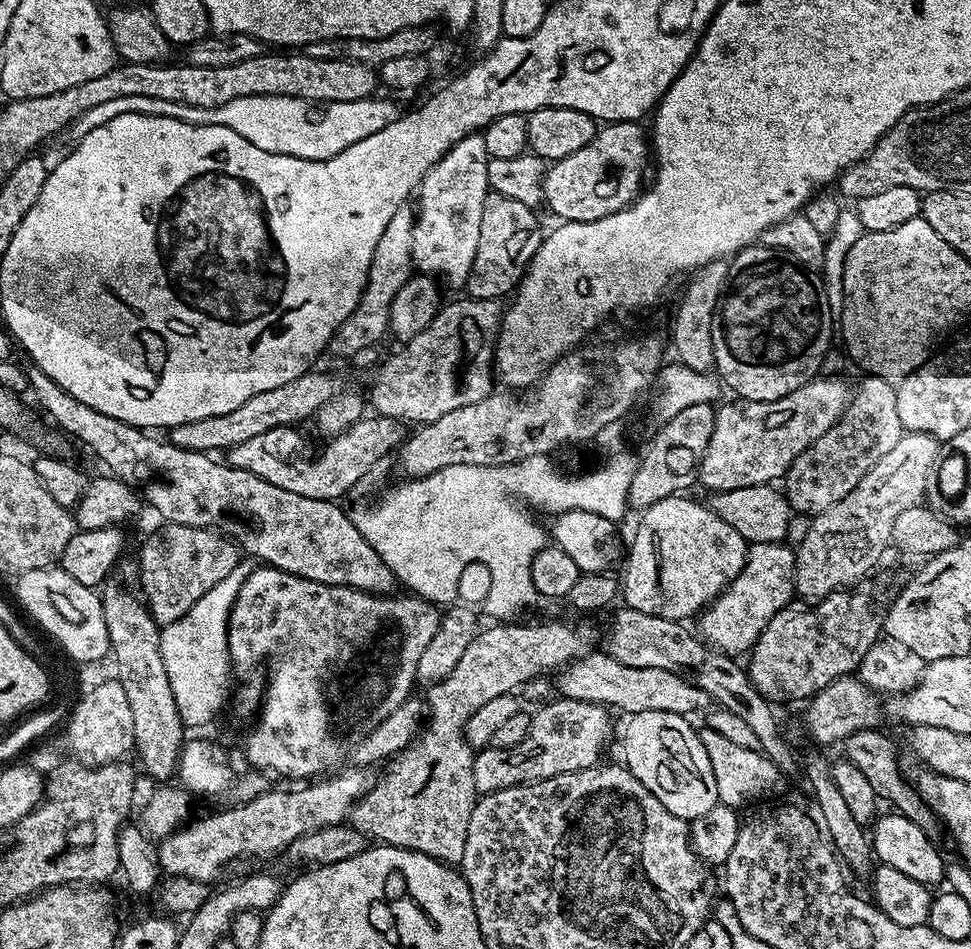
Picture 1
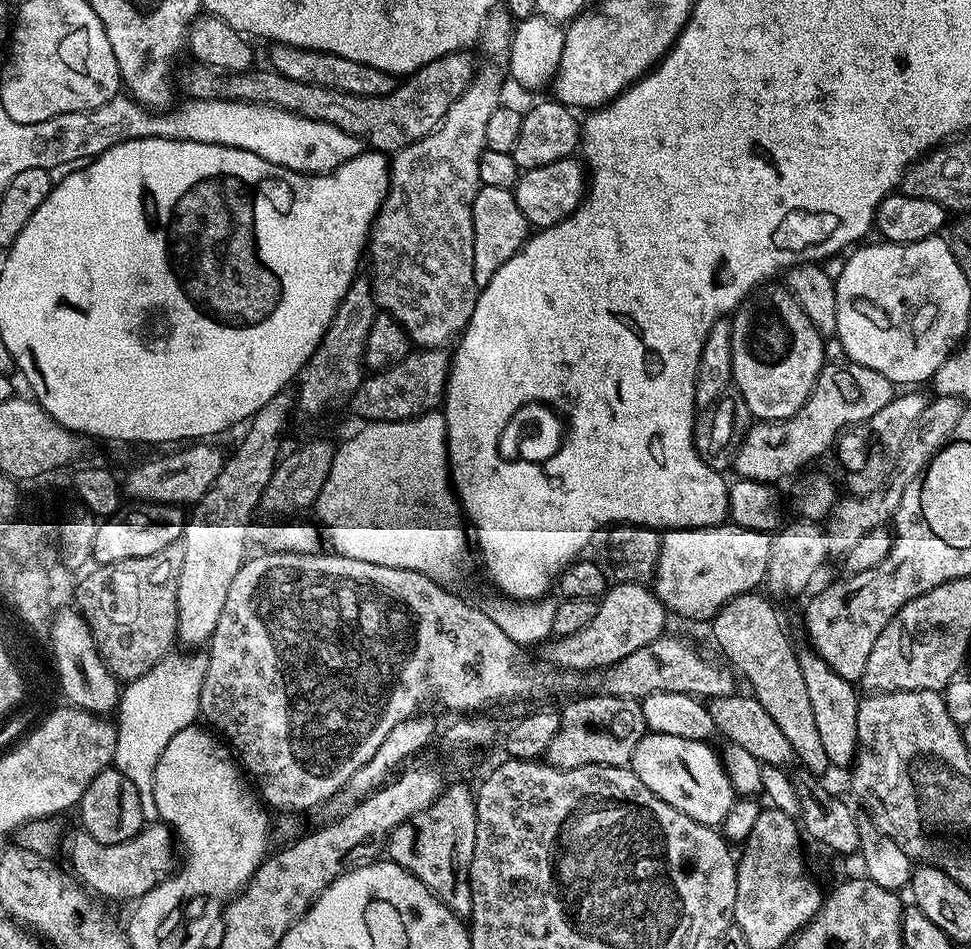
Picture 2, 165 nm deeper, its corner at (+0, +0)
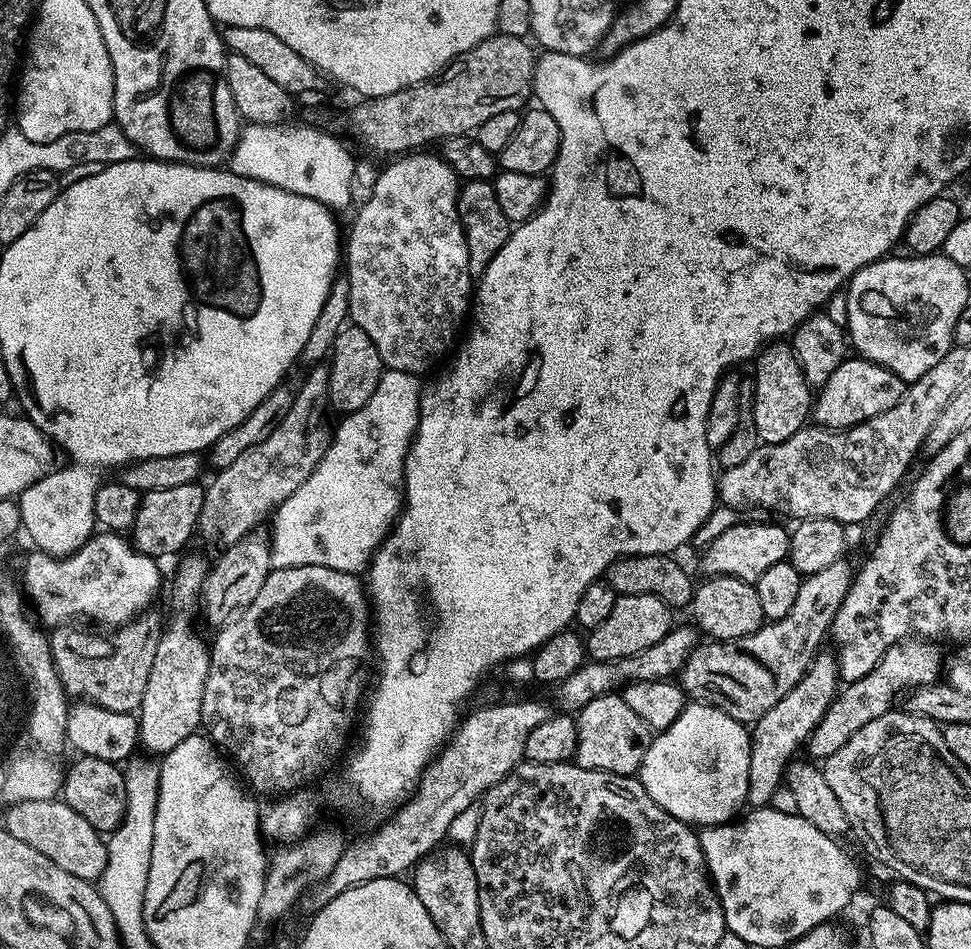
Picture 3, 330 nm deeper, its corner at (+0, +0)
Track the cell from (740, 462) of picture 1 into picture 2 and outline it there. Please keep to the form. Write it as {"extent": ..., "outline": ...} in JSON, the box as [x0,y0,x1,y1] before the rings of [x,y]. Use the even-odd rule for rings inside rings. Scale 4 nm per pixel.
{"extent":[735,362,893,482],"outline":[[[851,362],[825,363],[803,408],[799,408],[785,420],[753,423],[743,433],[735,449],[735,475],[745,480],[777,482],[783,476],[798,471],[803,464],[810,463],[815,456],[822,455],[832,443],[833,447],[849,426],[863,424],[874,414],[878,414],[878,410],[882,410],[882,406],[886,406],[893,395],[892,381],[878,374],[878,370],[863,368],[861,364]]]}

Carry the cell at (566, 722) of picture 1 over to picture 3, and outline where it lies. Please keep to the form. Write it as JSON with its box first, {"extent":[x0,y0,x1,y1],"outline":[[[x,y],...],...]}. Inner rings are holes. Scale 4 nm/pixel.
{"extent":[574,694,654,776],"outline":[[[609,694],[594,698],[594,702],[580,709],[576,716],[576,725],[578,726],[578,746],[574,757],[576,765],[586,770],[597,768],[600,772],[613,772],[619,776],[639,773],[640,764],[646,758],[646,750],[652,745],[654,732],[646,726],[646,722],[642,722],[642,718],[638,718],[638,714],[634,714],[634,710],[630,710],[630,706],[626,706],[623,695]]]}

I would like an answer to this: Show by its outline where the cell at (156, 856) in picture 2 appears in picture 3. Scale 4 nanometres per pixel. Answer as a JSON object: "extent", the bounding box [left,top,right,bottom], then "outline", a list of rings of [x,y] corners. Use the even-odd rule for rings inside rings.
{"extent":[2,799,108,881],"outline":[[[63,799],[18,802],[7,811],[2,826],[10,830],[14,838],[26,842],[26,846],[34,846],[38,854],[46,854],[46,858],[62,866],[62,870],[70,870],[70,874],[83,880],[99,881],[108,862],[107,843],[102,839],[101,833],[96,832],[94,826],[90,826],[90,822],[86,822],[86,818],[65,804]]]}

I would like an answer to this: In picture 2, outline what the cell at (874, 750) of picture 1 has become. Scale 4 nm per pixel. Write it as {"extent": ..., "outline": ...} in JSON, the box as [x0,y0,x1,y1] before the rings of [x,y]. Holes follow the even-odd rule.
{"extent":[796,646,860,769],"outline":[[[811,646],[796,648],[798,666],[802,669],[802,678],[806,678],[806,690],[810,697],[810,707],[814,713],[818,735],[822,738],[822,746],[826,750],[829,765],[847,769],[856,758],[856,723],[860,700],[855,683],[842,674],[838,674],[822,659]]]}

